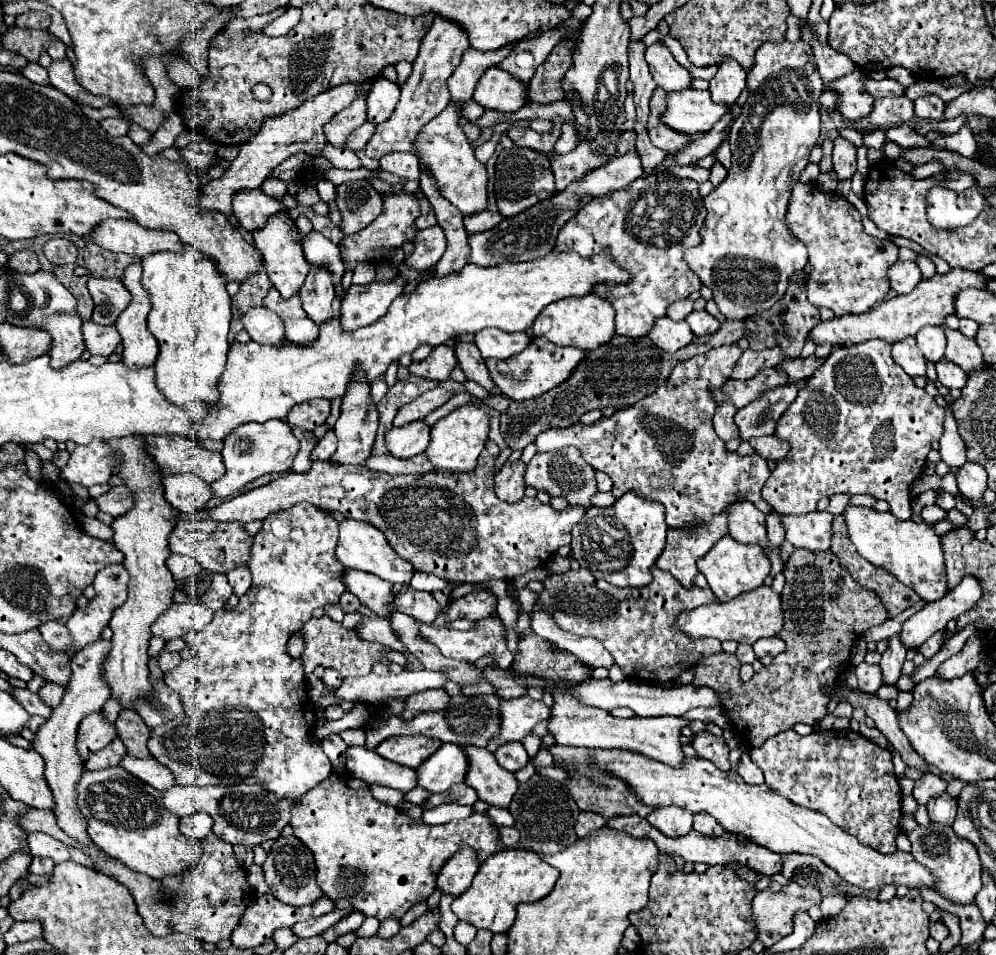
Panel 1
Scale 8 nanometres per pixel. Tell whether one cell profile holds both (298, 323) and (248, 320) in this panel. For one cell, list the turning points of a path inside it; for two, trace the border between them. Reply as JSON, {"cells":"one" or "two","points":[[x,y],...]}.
{"cells":"two","points":[[263,306],[275,312],[275,314],[279,316],[279,318],[283,321],[286,330],[287,341]]}

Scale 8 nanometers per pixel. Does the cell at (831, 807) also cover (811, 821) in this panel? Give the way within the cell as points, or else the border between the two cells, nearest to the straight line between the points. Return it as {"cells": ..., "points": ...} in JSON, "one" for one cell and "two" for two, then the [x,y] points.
{"cells":"two","points":[[781,796],[799,806],[825,814],[831,822],[834,822],[837,826],[840,826],[843,830],[857,838]]}

